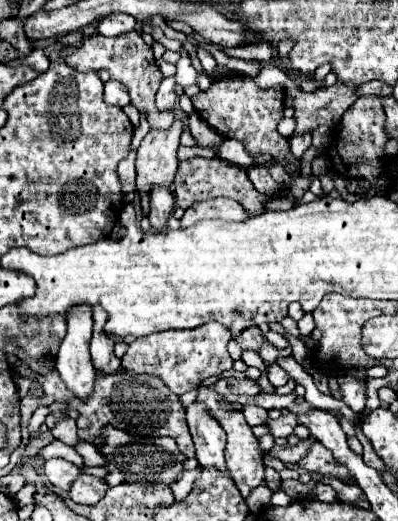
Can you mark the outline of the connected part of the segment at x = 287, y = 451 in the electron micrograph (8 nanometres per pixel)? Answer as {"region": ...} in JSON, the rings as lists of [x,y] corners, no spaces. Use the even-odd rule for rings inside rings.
{"region":[[[313,438],[311,440],[307,440],[305,444],[297,444],[297,446],[279,446],[279,444],[275,444],[271,450],[263,450],[261,454],[263,456],[271,456],[271,458],[277,458],[277,460],[281,460],[281,462],[291,462],[291,464],[295,464],[299,458],[303,458],[303,454],[307,452],[307,446],[311,446],[311,442],[313,442]]]}

